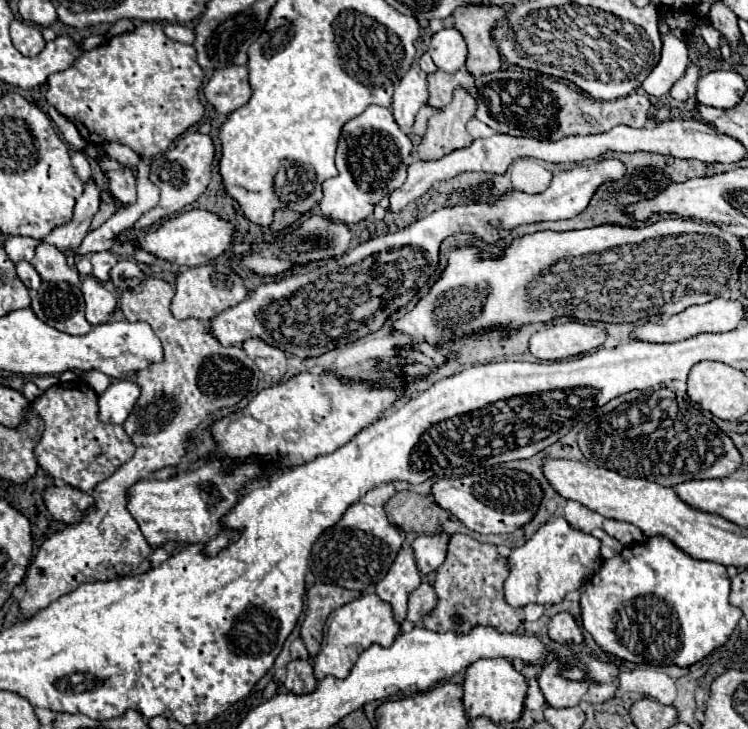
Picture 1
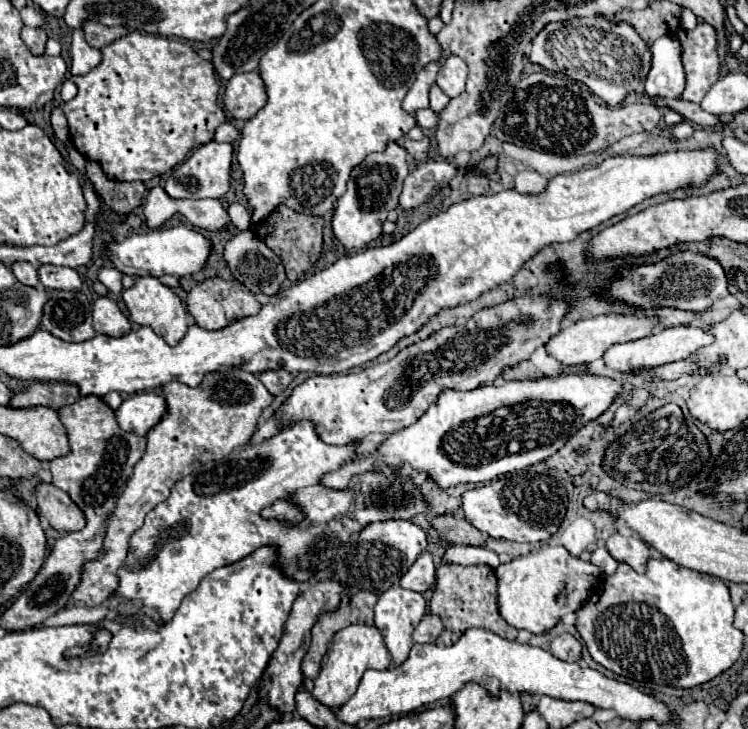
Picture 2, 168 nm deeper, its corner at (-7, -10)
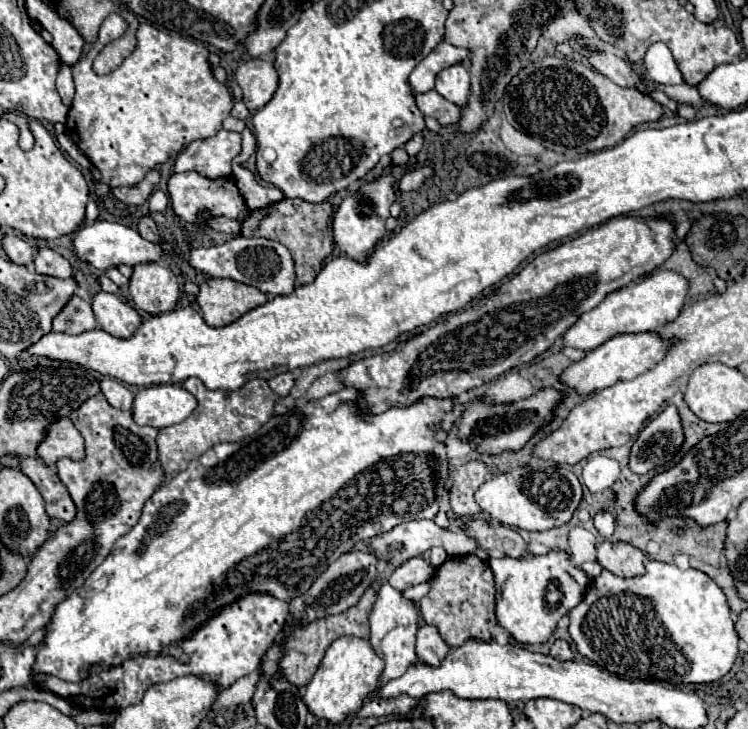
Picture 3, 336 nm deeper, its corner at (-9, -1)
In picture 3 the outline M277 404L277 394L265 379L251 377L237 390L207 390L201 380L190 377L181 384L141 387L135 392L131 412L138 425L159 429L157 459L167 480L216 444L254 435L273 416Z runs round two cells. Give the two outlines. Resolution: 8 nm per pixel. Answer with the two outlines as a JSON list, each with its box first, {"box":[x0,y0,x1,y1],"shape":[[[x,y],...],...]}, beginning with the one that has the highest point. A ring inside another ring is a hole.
[{"box":[156,377,279,480],"shape":[[[193,377],[184,380],[181,386],[194,395],[197,406],[183,422],[159,429],[156,438],[157,459],[166,480],[186,470],[192,460],[216,444],[240,442],[254,435],[273,416],[273,407],[279,404],[277,394],[270,389],[268,382],[258,377],[251,377],[237,390],[207,390],[201,380]]]},{"box":[131,384,196,429],"shape":[[[160,384],[136,390],[131,412],[138,425],[161,429],[183,422],[196,406],[194,395],[181,384]]]}]

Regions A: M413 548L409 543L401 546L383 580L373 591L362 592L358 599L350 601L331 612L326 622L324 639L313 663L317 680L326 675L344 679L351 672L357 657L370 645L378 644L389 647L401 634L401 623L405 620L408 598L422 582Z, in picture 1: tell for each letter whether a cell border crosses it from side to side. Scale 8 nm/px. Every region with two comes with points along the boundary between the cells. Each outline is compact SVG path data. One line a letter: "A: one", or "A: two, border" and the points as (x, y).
A: two, border (372, 591), (392, 607), (392, 613), (400, 624)

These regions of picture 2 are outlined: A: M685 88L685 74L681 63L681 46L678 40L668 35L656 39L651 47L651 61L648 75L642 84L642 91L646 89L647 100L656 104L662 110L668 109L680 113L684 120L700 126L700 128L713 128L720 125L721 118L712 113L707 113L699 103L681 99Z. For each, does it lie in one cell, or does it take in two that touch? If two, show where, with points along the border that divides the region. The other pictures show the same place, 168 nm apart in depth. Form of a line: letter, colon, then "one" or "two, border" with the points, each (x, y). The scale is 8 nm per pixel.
A: two, border (647, 97), (664, 97), (680, 98)

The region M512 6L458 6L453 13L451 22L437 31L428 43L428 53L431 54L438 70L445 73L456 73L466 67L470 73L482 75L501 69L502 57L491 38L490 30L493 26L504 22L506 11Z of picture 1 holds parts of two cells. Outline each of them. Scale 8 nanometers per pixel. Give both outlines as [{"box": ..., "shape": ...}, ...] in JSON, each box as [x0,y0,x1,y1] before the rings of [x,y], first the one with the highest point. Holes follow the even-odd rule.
[{"box":[451,6,512,75],"shape":[[[458,6],[451,21],[467,44],[466,69],[482,75],[501,69],[502,57],[491,38],[493,26],[504,22],[506,11],[512,6]]]},{"box":[427,22,467,73],"shape":[[[447,22],[446,27],[434,33],[427,46],[438,70],[456,73],[466,66],[467,44],[453,23]]]}]

